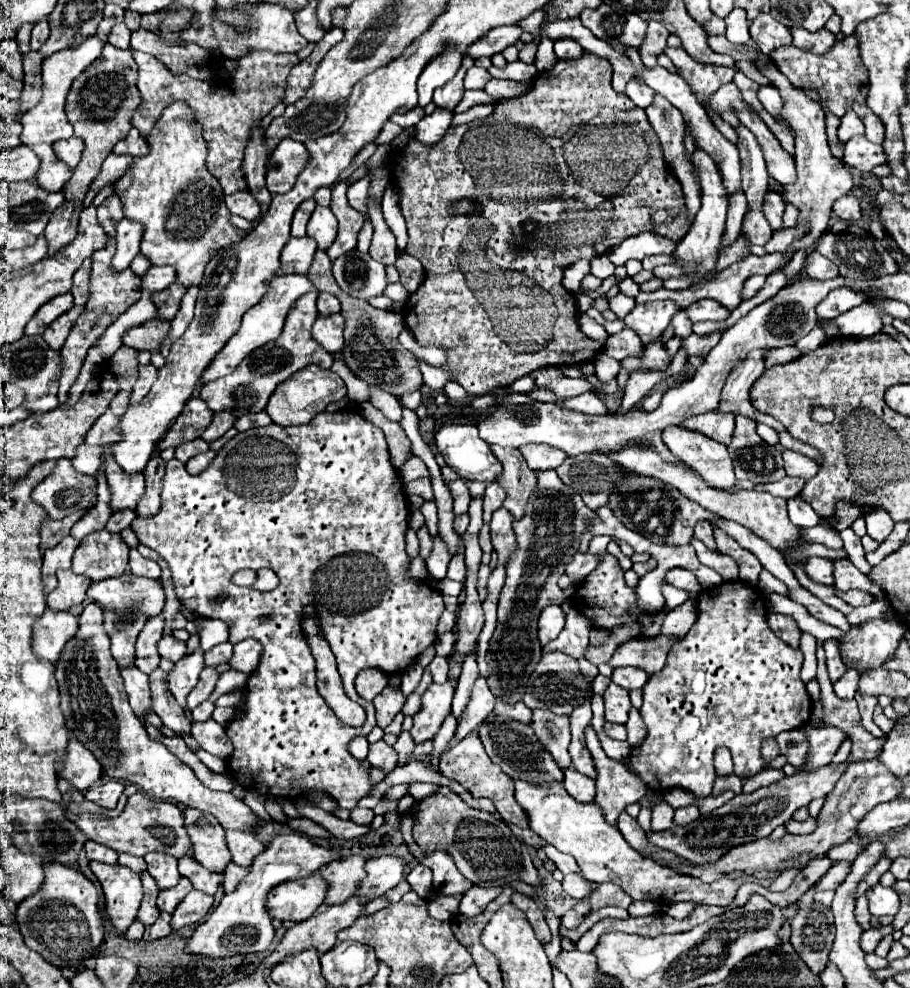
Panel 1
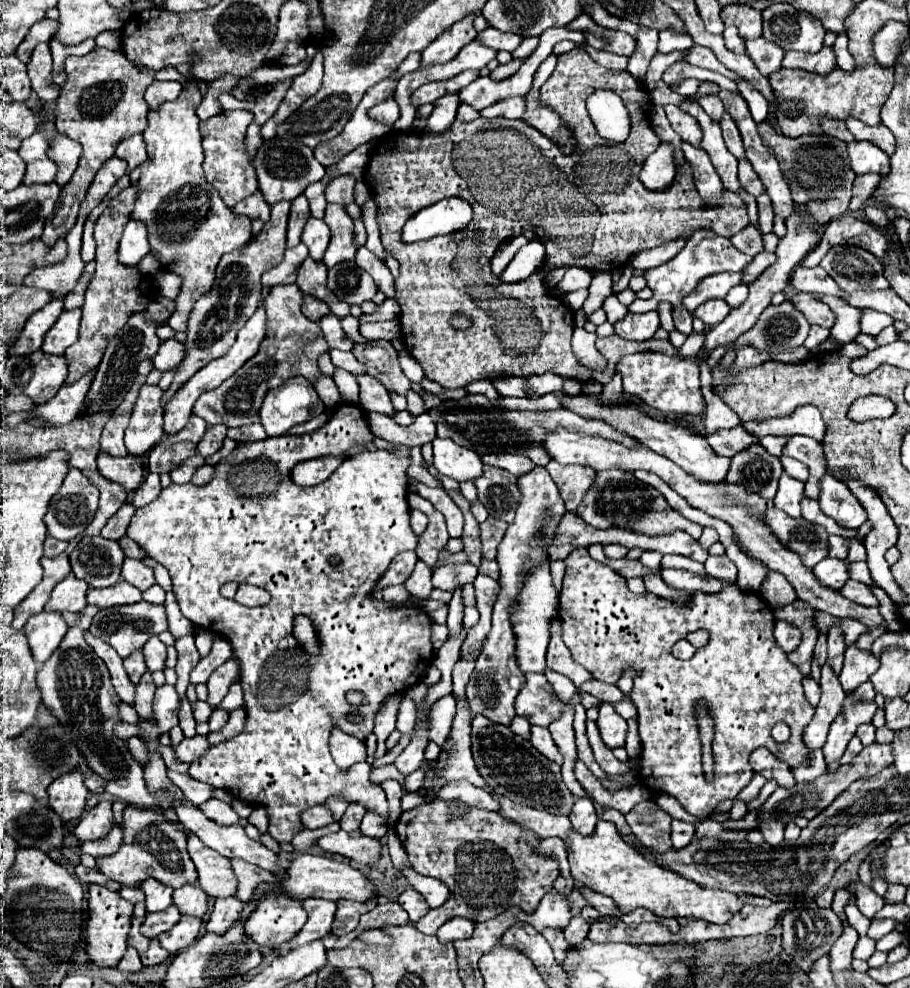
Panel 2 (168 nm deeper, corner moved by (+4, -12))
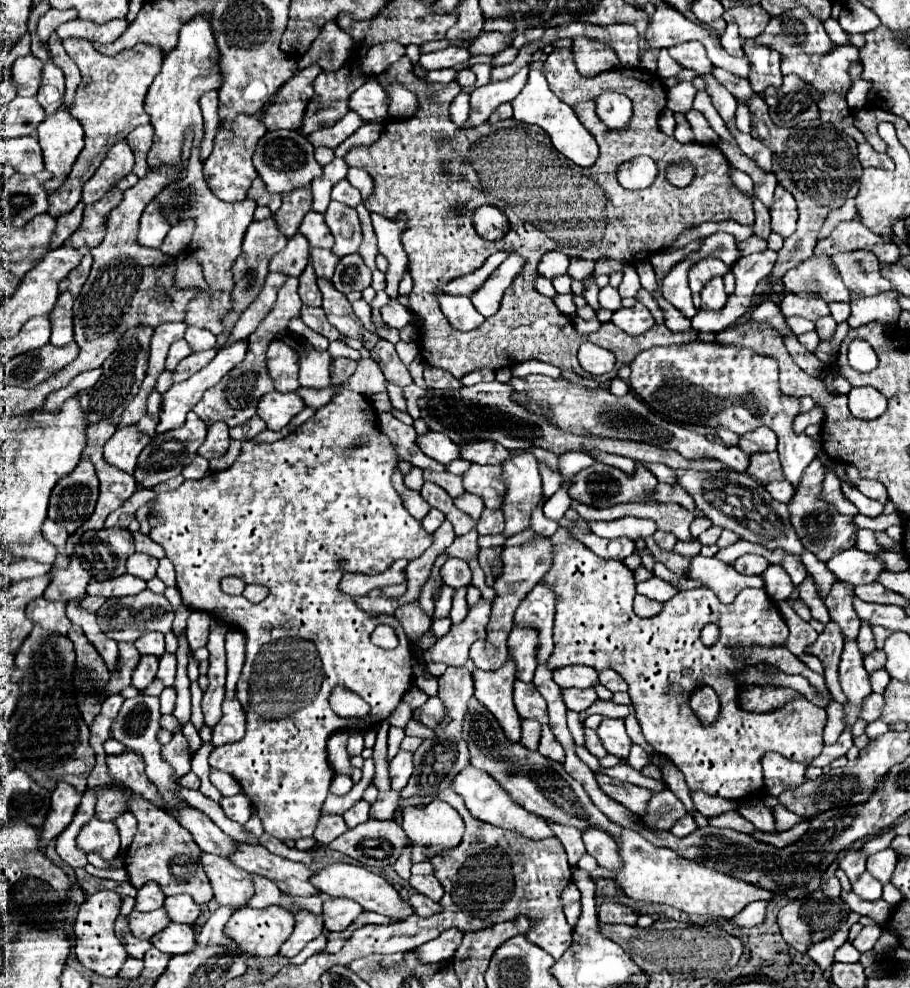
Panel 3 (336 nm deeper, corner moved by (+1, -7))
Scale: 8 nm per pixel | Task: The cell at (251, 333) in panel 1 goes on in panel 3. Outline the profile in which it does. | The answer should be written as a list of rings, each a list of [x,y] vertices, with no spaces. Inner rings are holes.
[[[239,341],[227,349],[219,349],[215,359],[211,363],[207,363],[201,371],[197,371],[193,377],[189,377],[187,381],[183,383],[175,383],[167,393],[163,393],[163,405],[161,405],[161,411],[159,411],[159,423],[157,423],[157,433],[165,433],[169,429],[177,429],[185,423],[185,415],[201,401],[203,393],[207,389],[211,389],[213,385],[217,385],[221,381],[221,377],[225,373],[229,373],[235,365],[239,365],[245,357],[245,351],[247,351],[247,341]]]

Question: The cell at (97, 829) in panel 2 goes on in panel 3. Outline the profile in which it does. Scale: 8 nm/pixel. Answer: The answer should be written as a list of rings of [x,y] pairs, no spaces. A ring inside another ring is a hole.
[[[91,819],[77,837],[77,847],[83,853],[99,853],[105,861],[111,861],[119,853],[119,833],[113,821]]]

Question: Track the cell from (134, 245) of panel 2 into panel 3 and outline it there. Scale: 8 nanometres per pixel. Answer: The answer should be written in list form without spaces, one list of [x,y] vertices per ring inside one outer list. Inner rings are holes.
[[[151,201],[141,217],[141,225],[139,225],[139,245],[143,247],[159,247],[165,239],[165,235],[169,233],[171,225],[167,221],[167,217],[161,213],[161,205],[157,205],[157,201]]]

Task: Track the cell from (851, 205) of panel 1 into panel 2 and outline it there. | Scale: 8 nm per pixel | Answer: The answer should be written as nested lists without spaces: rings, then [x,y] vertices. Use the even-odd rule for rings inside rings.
[[[842,216],[842,218],[836,218],[826,224],[818,250],[814,250],[814,254],[810,254],[810,258],[806,258],[806,262],[802,262],[802,264],[810,266],[810,268],[818,266],[820,260],[824,258],[826,250],[830,250],[830,246],[842,244],[842,242],[862,246],[868,252],[872,252],[876,258],[882,258],[888,248],[884,234],[876,226],[868,224],[866,220],[858,220],[854,216]]]

